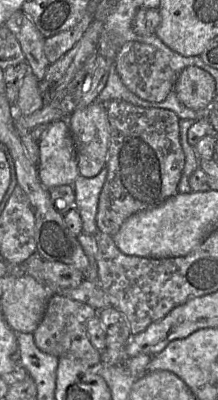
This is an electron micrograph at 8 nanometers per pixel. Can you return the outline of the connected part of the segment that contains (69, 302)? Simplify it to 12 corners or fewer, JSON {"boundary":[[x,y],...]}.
{"boundary":[[54,294],[37,347],[99,366],[87,325],[95,308]]}

